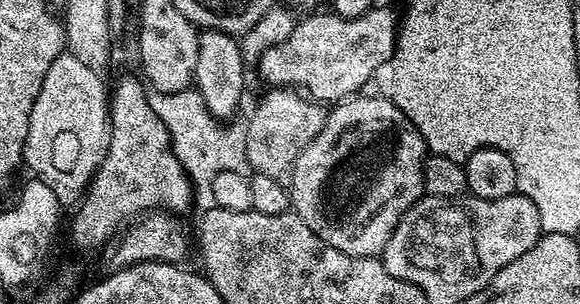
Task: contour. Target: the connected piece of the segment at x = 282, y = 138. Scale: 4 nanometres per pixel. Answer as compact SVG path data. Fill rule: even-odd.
M276 87L267 92L267 95L259 101L258 108L251 113L250 120L245 120L244 123L246 156L250 163L248 167L251 172L259 171L266 174L267 177L285 180L294 170L294 162L298 160L300 153L312 141L312 137L316 137L316 133L320 133L327 112L324 110L323 104L307 97L301 90Z

